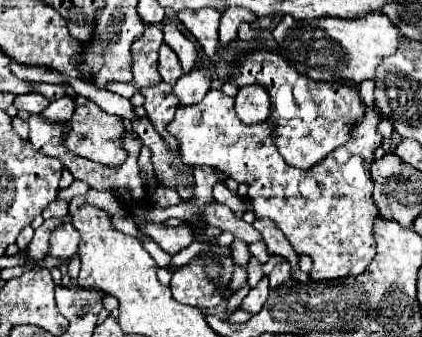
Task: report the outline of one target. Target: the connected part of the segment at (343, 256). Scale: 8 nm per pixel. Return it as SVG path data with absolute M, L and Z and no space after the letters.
M211 89L201 103L177 107L167 131L179 141L183 163L191 167L209 165L225 177L247 183L247 201L253 205L255 217L271 219L299 255L313 259L313 281L361 275L375 255L373 219L377 217L377 207L371 201L369 165L373 151L383 141L377 133L379 109L365 109L363 121L351 129L351 139L345 145L331 151L315 169L299 171L287 165L275 149L267 121L243 125L235 115L233 103L233 97Z

